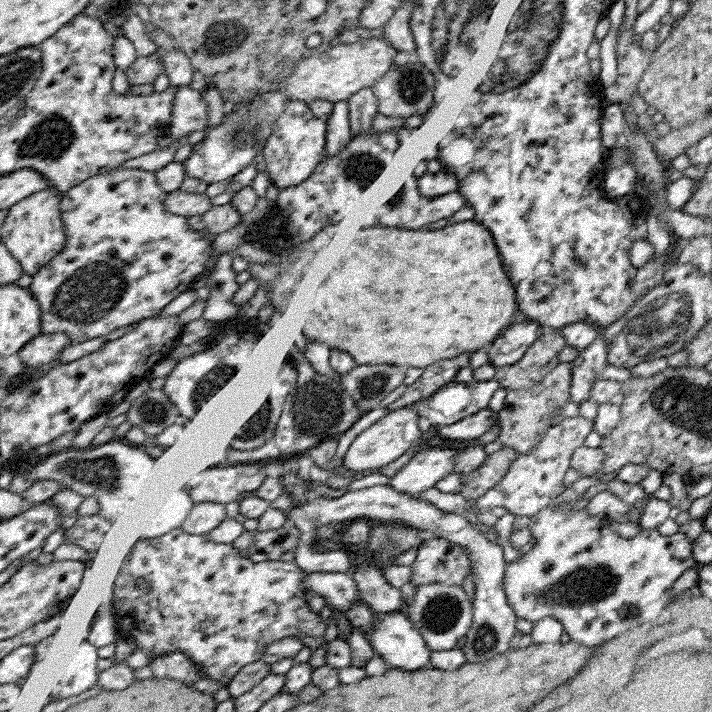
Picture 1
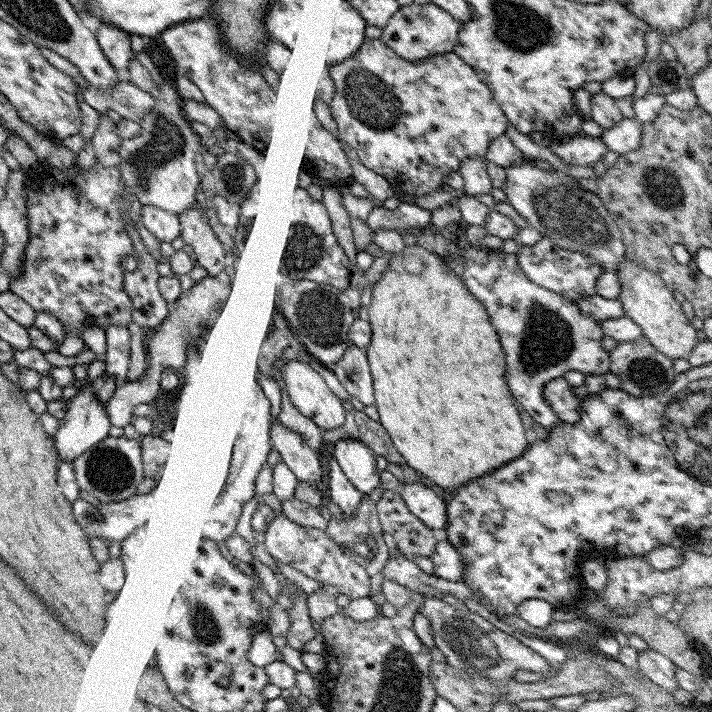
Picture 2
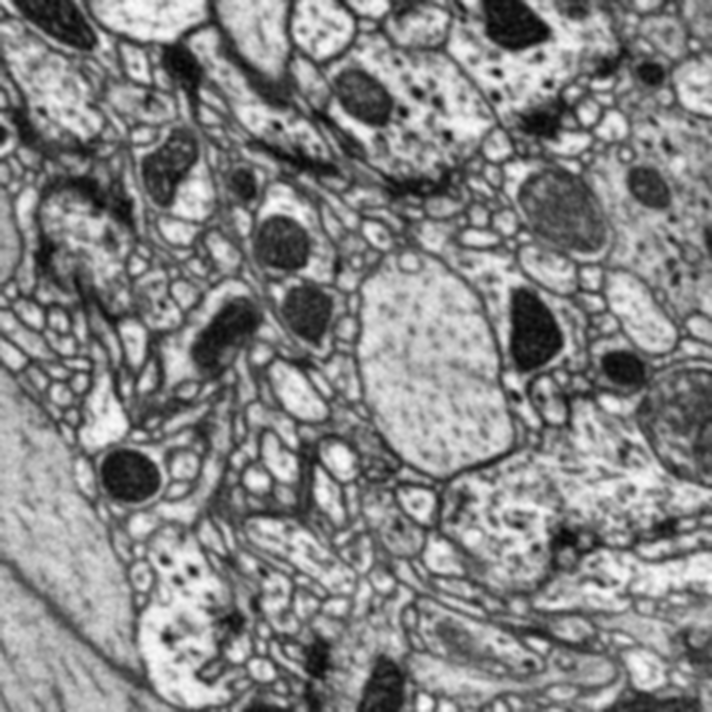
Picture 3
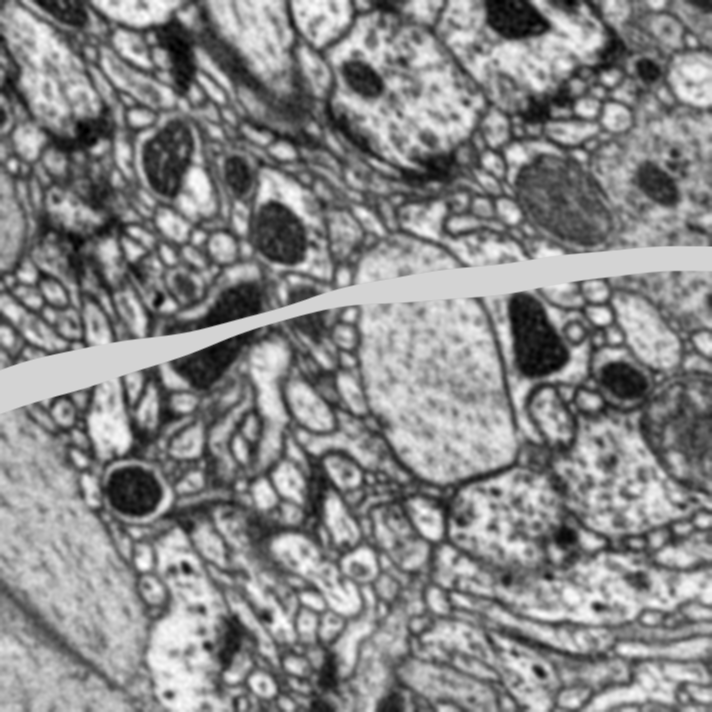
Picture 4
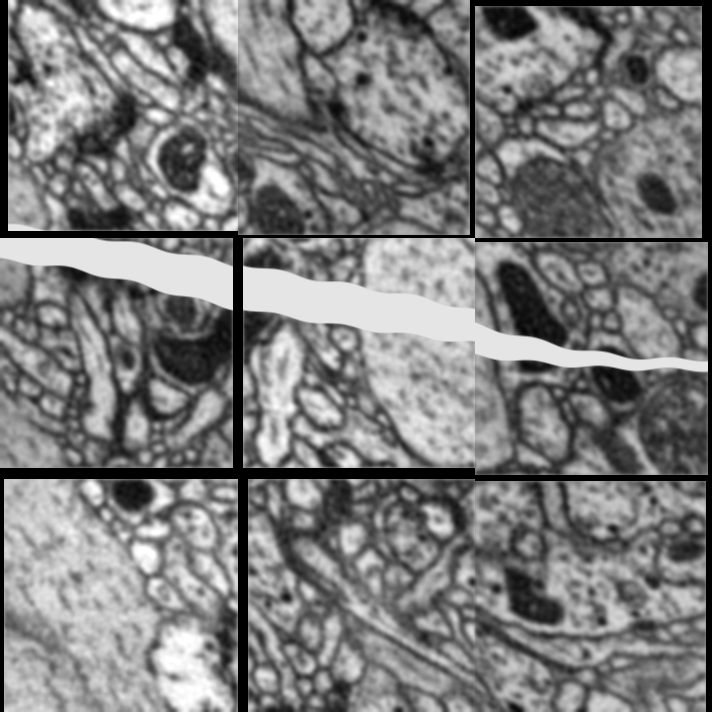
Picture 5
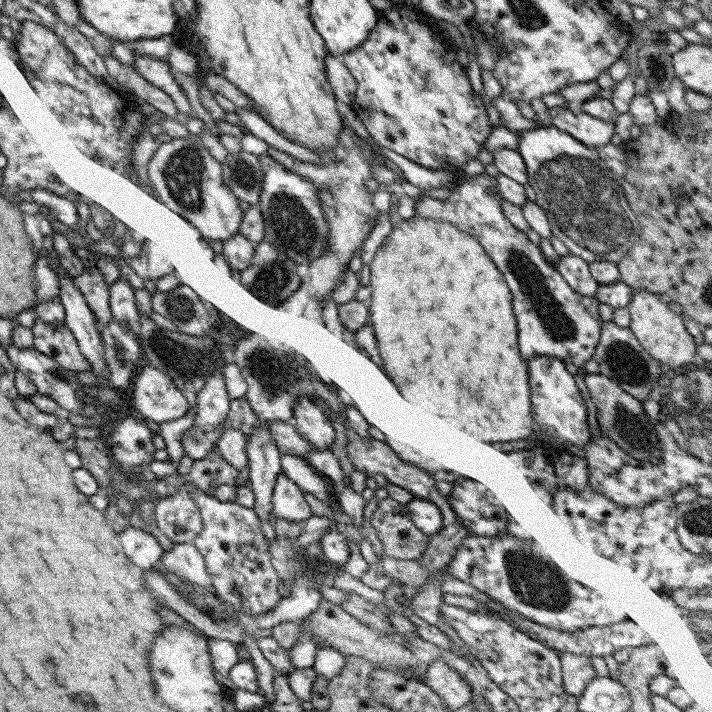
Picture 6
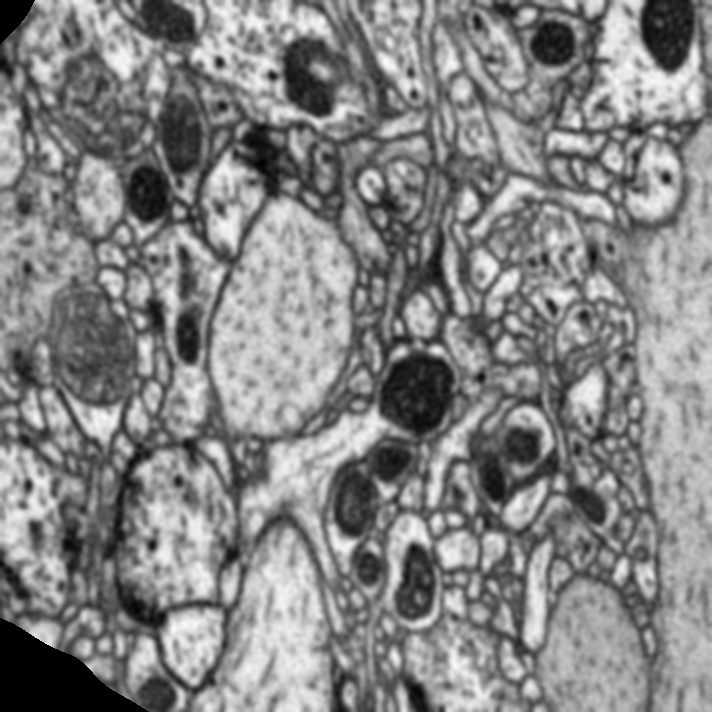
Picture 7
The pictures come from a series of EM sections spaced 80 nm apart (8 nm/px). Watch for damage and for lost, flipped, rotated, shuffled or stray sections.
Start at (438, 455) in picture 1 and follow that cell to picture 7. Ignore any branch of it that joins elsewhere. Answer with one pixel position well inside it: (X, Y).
(483, 267)

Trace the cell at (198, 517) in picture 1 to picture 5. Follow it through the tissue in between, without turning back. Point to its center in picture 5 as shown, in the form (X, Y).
(181, 218)

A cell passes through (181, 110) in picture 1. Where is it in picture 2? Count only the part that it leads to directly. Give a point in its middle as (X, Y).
(586, 151)

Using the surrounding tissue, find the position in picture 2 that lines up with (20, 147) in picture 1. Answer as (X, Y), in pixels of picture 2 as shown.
(498, 2)

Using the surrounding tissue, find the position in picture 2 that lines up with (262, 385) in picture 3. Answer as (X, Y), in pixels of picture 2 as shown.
(288, 393)

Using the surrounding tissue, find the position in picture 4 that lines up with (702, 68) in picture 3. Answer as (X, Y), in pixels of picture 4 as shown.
(701, 63)

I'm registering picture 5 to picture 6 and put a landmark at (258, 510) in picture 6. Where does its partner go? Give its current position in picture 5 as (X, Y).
(275, 509)

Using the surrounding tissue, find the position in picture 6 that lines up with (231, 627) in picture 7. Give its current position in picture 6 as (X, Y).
(320, 46)

